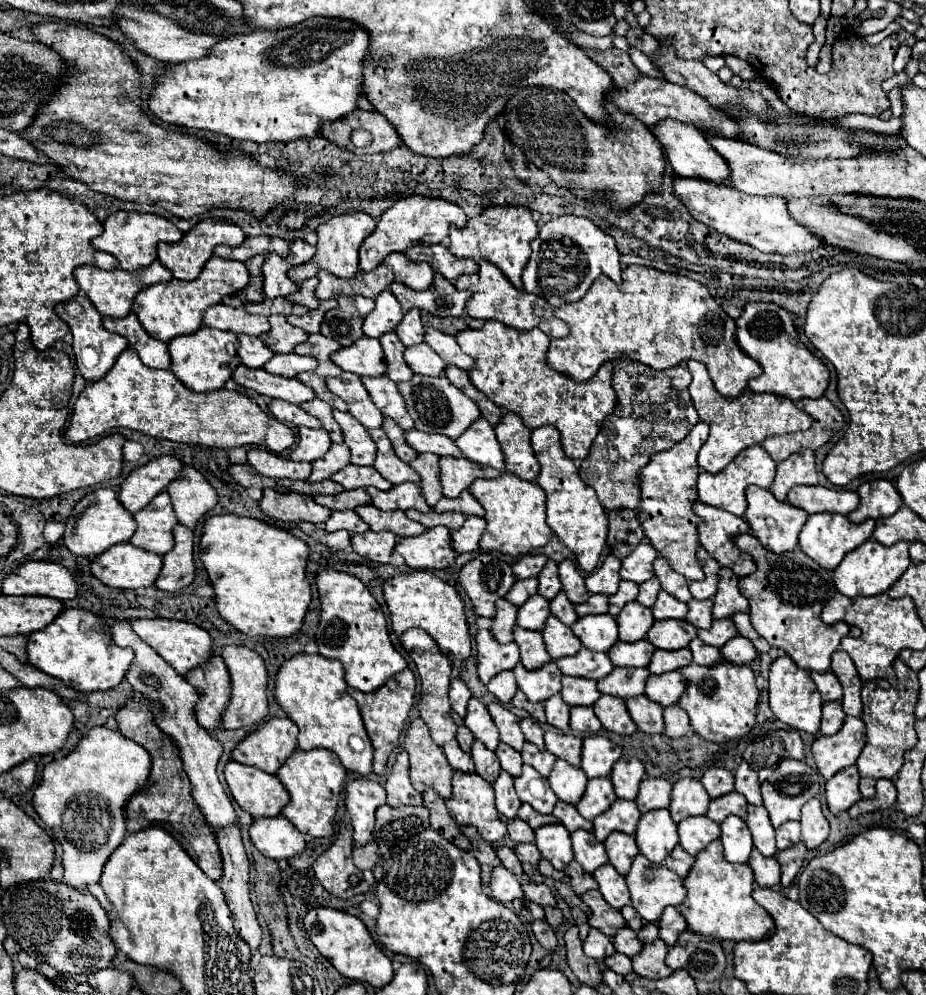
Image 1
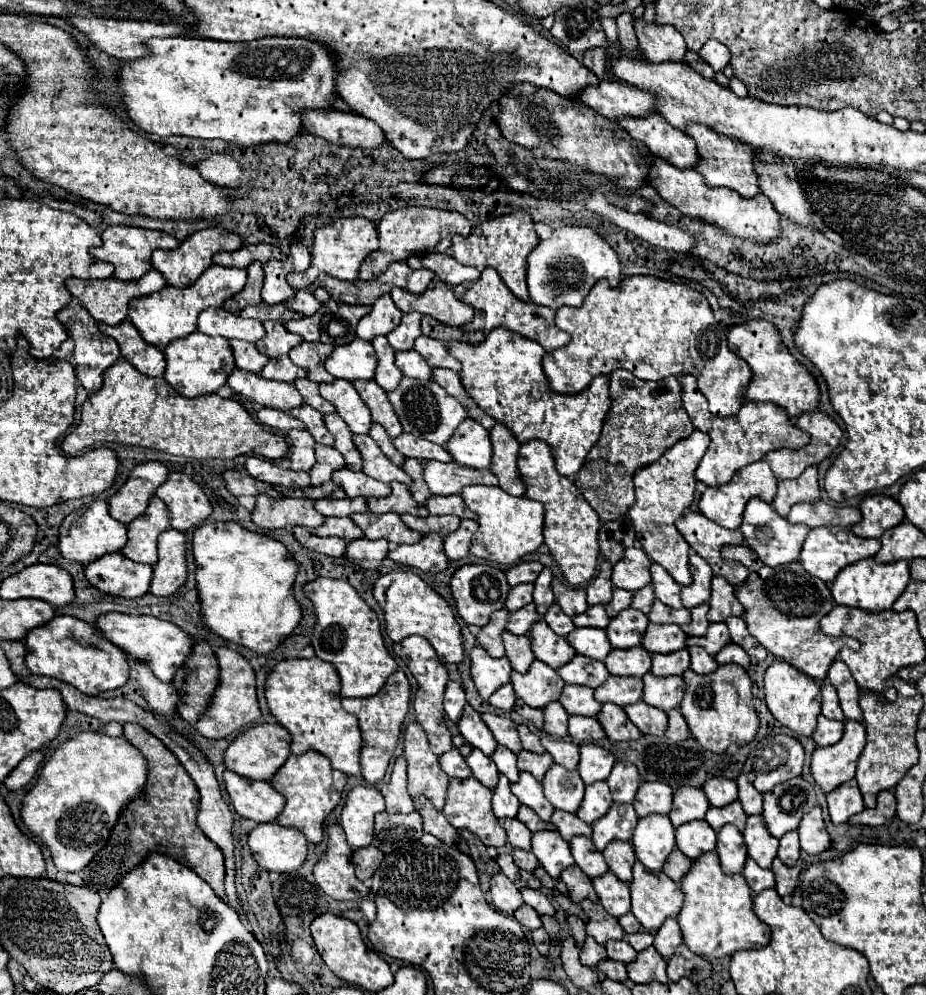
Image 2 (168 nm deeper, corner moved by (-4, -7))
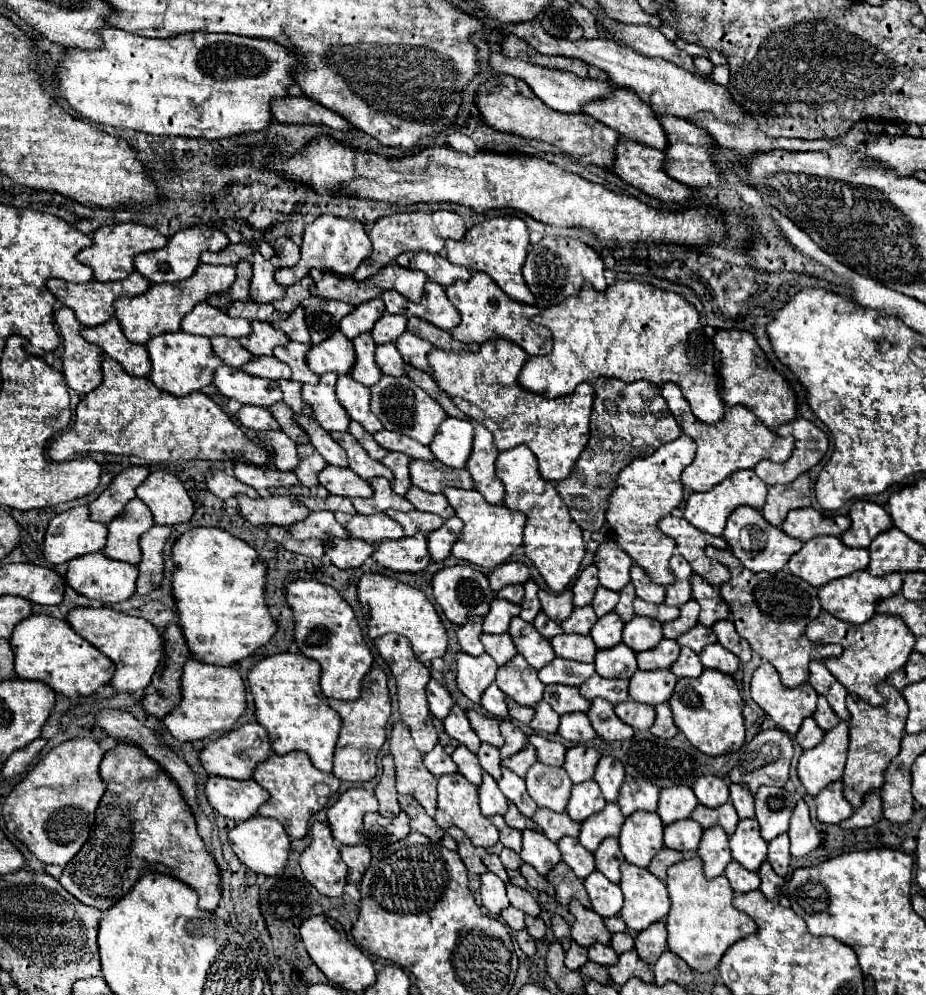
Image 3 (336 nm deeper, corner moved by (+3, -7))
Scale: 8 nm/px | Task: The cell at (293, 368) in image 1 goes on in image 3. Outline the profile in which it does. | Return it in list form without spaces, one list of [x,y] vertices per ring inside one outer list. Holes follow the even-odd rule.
[[[253,357],[245,367],[245,373],[255,375],[255,377],[265,377],[265,379],[291,379],[291,367],[287,367],[283,361],[275,357]]]

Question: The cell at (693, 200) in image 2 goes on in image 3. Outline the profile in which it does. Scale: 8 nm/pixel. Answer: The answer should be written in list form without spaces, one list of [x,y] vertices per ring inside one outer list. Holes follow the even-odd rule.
[[[619,137],[619,143],[617,143],[617,157],[615,157],[615,167],[613,171],[623,179],[627,181],[629,185],[637,187],[639,191],[647,193],[649,197],[655,197],[659,201],[671,201],[671,203],[683,203],[691,197],[691,189],[675,179],[671,179],[665,171],[665,155],[661,151],[655,151],[651,147],[643,147],[641,143],[635,143],[635,141],[629,141],[629,139],[623,139]]]

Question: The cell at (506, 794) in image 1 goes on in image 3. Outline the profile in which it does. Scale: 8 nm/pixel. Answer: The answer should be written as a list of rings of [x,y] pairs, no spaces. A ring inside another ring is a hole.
[[[483,773],[483,783],[479,787],[479,805],[485,817],[507,813],[507,799],[501,795],[497,781],[489,773]]]

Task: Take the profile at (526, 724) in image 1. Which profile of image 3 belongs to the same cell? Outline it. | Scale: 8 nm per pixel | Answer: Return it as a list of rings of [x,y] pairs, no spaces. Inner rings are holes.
[[[503,721],[501,723],[501,735],[503,735],[503,739],[505,739],[505,745],[501,747],[501,757],[505,759],[505,757],[511,757],[511,755],[515,755],[515,753],[519,753],[521,749],[525,749],[525,745],[527,745],[527,737],[523,735],[523,731],[515,725],[515,723],[511,723],[511,721]]]

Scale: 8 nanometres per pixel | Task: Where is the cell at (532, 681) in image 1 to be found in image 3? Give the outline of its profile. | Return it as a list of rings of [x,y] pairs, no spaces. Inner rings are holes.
[[[515,655],[511,663],[499,667],[497,671],[497,681],[499,689],[515,699],[519,705],[535,707],[543,697],[545,685],[537,679],[537,671],[525,661],[523,655]]]

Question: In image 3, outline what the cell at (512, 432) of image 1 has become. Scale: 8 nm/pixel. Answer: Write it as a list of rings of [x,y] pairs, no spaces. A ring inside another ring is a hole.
[[[475,425],[475,437],[473,437],[473,453],[467,461],[467,471],[471,473],[475,481],[475,489],[483,493],[483,497],[489,503],[501,503],[505,497],[505,487],[497,479],[495,473],[495,461],[497,461],[499,449],[495,447],[493,433],[487,431],[485,425]]]

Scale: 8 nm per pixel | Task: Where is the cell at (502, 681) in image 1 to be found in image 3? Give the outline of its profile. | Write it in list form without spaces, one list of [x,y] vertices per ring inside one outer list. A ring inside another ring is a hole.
[[[493,683],[491,687],[487,687],[487,691],[481,697],[481,705],[485,707],[487,713],[495,715],[497,719],[505,719],[507,717],[507,703],[505,703],[505,693],[497,687],[497,683]]]

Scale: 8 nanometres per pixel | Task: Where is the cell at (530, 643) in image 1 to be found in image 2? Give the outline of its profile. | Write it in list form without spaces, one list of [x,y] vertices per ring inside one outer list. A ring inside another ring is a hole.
[[[504,631],[502,643],[504,643],[504,655],[510,661],[512,669],[518,673],[524,673],[534,661],[534,653],[530,651],[530,639],[526,635],[518,637],[518,635]]]

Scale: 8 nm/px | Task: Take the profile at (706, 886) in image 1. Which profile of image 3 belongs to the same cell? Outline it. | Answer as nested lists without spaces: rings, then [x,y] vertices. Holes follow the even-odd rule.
[[[697,855],[669,867],[667,889],[671,897],[671,911],[667,915],[667,945],[669,951],[687,961],[691,969],[697,969],[701,973],[715,969],[723,953],[735,941],[757,931],[757,925],[751,921],[751,917],[733,907],[735,893],[729,885],[729,879],[723,875],[707,879],[703,873],[703,863]]]

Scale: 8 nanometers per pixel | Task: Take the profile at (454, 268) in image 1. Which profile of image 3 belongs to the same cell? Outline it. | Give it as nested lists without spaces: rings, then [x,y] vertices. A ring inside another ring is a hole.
[[[407,251],[407,253],[397,257],[397,263],[401,267],[407,267],[407,269],[423,271],[431,281],[435,281],[443,287],[453,285],[455,281],[467,281],[471,277],[469,269],[453,265],[441,255],[431,255],[431,253],[425,253],[425,251],[419,251],[419,253]]]

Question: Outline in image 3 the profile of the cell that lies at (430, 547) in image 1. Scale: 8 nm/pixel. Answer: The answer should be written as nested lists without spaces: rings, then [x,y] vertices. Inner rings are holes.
[[[419,533],[413,537],[401,537],[397,541],[381,541],[375,547],[373,559],[393,571],[423,571],[431,563],[427,537]]]

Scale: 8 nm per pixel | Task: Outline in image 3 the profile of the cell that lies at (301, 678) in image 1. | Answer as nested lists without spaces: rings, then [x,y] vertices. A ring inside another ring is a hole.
[[[279,653],[265,657],[249,671],[247,677],[255,699],[257,721],[267,729],[273,751],[279,755],[305,751],[317,769],[333,773],[333,757],[341,731],[341,719],[321,693],[319,679],[321,665],[301,653]]]

